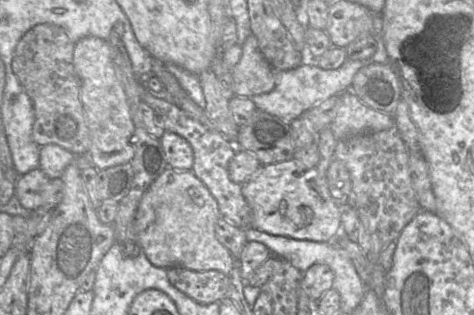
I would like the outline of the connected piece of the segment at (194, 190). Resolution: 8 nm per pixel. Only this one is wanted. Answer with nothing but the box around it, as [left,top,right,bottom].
[135,168,237,275]

